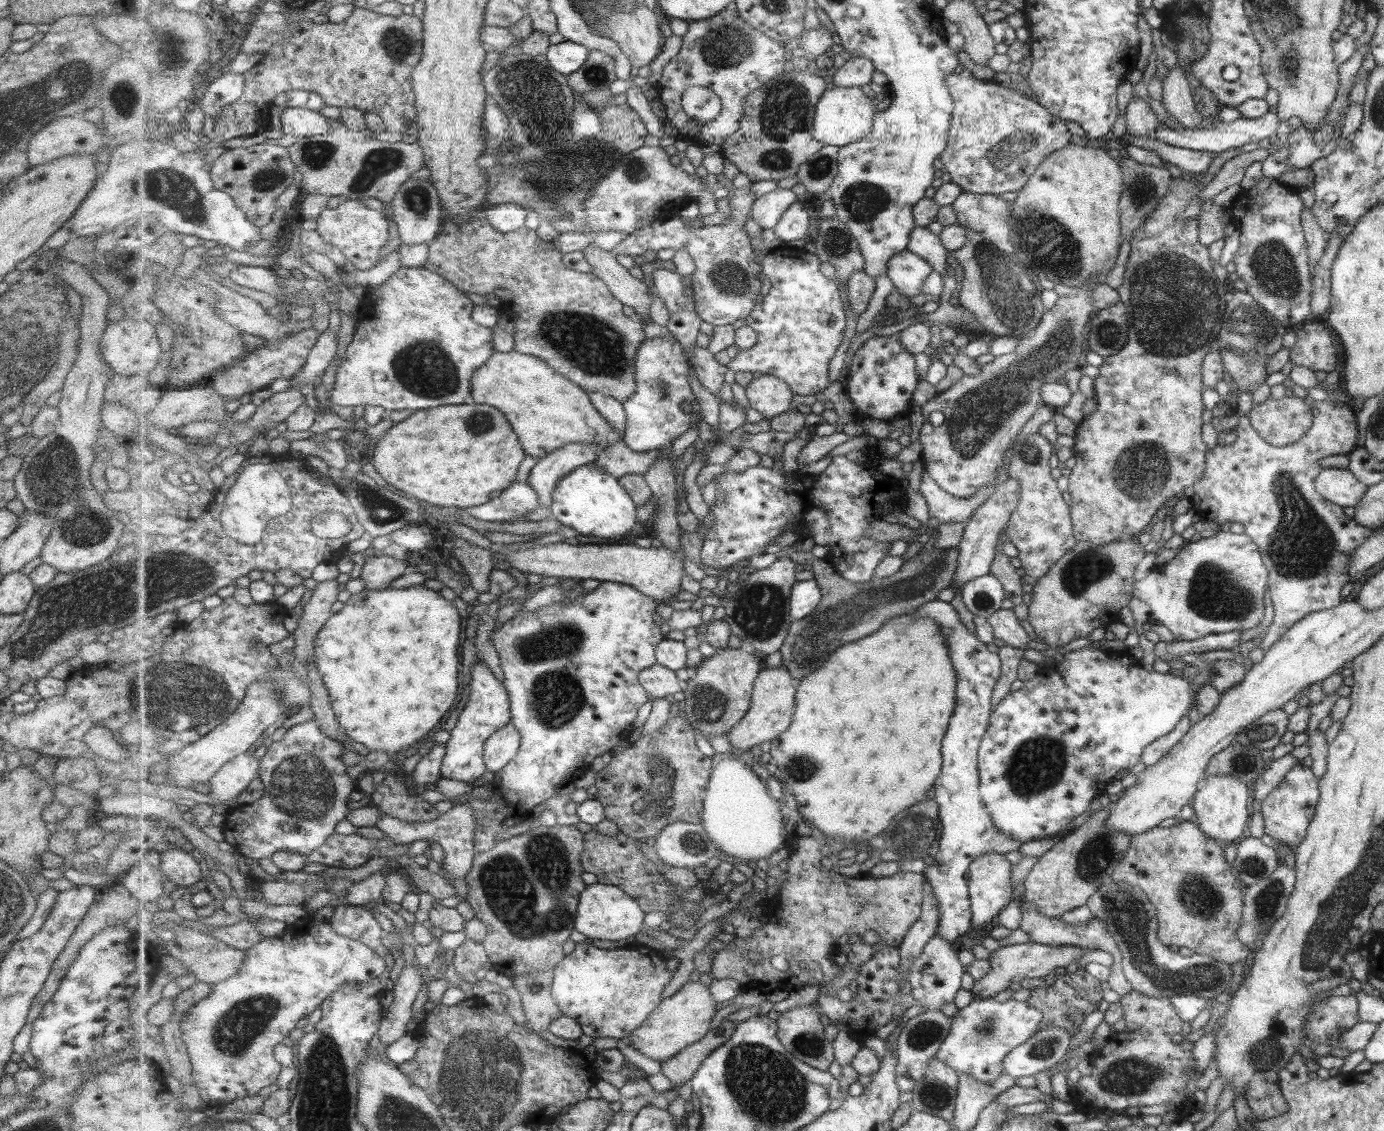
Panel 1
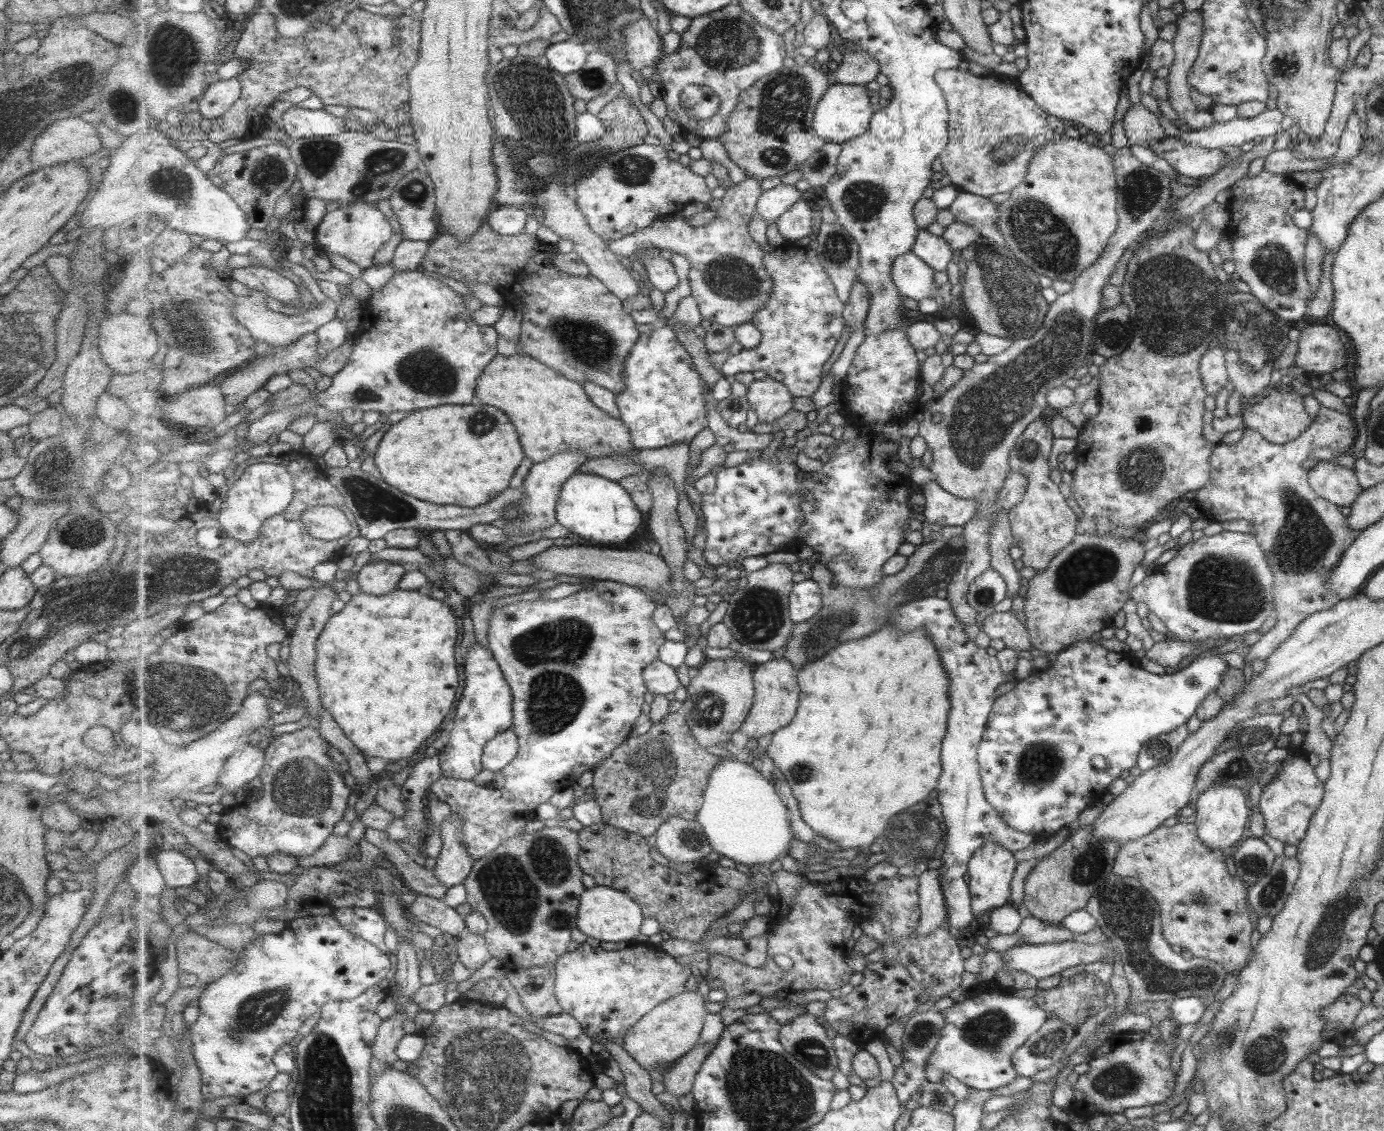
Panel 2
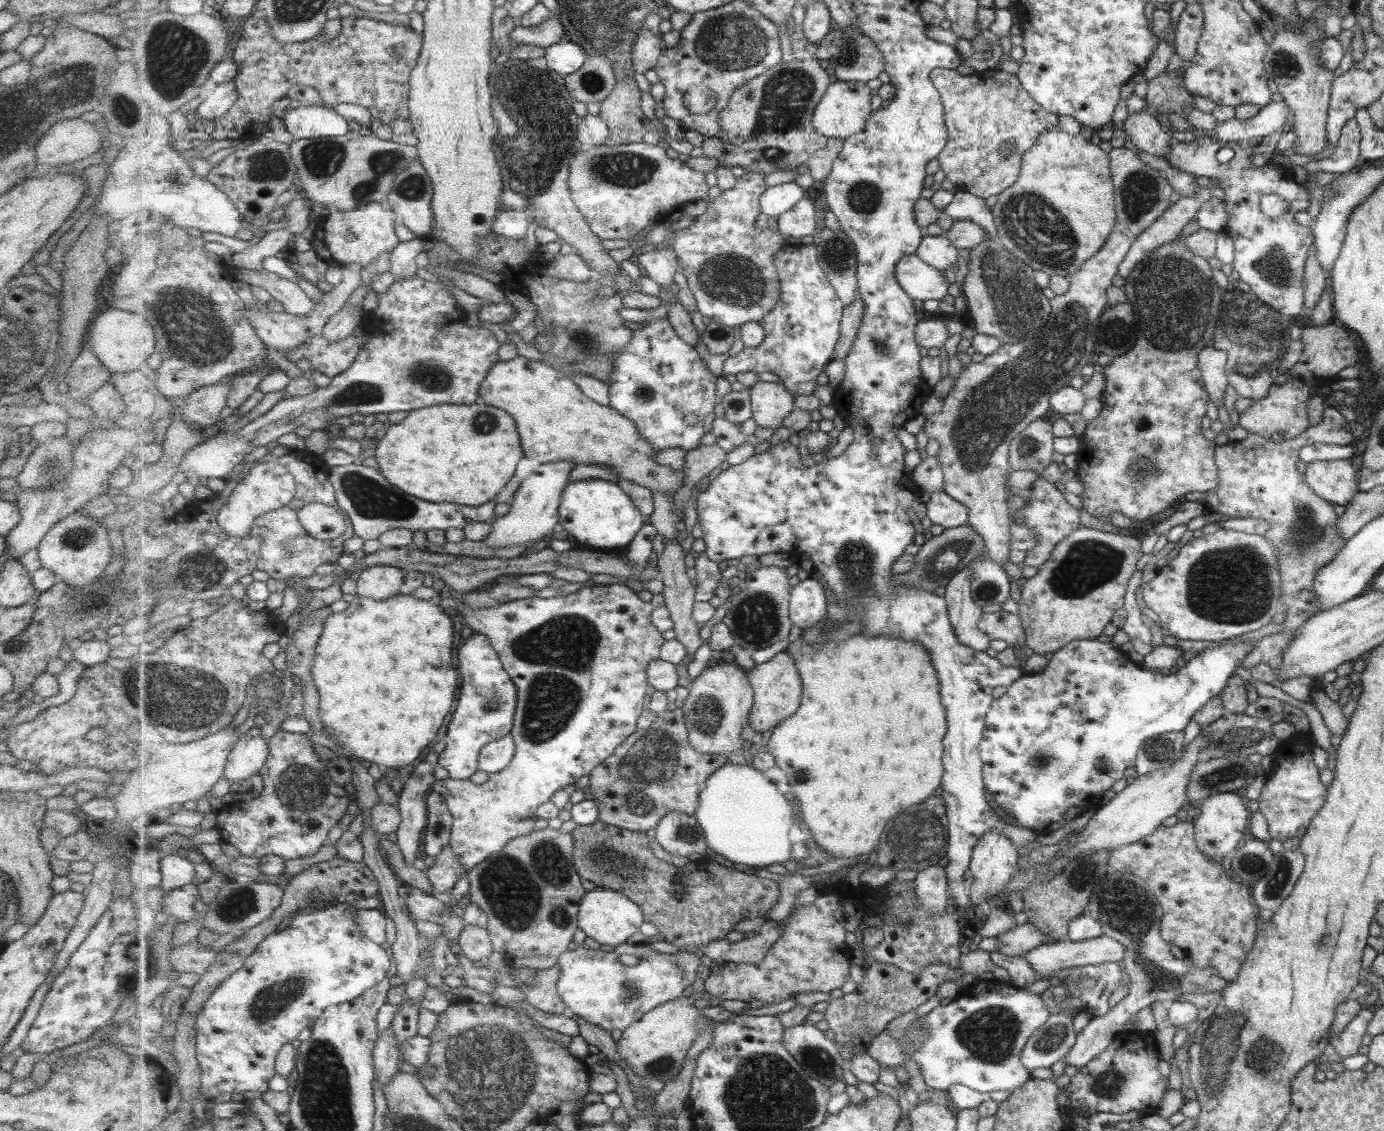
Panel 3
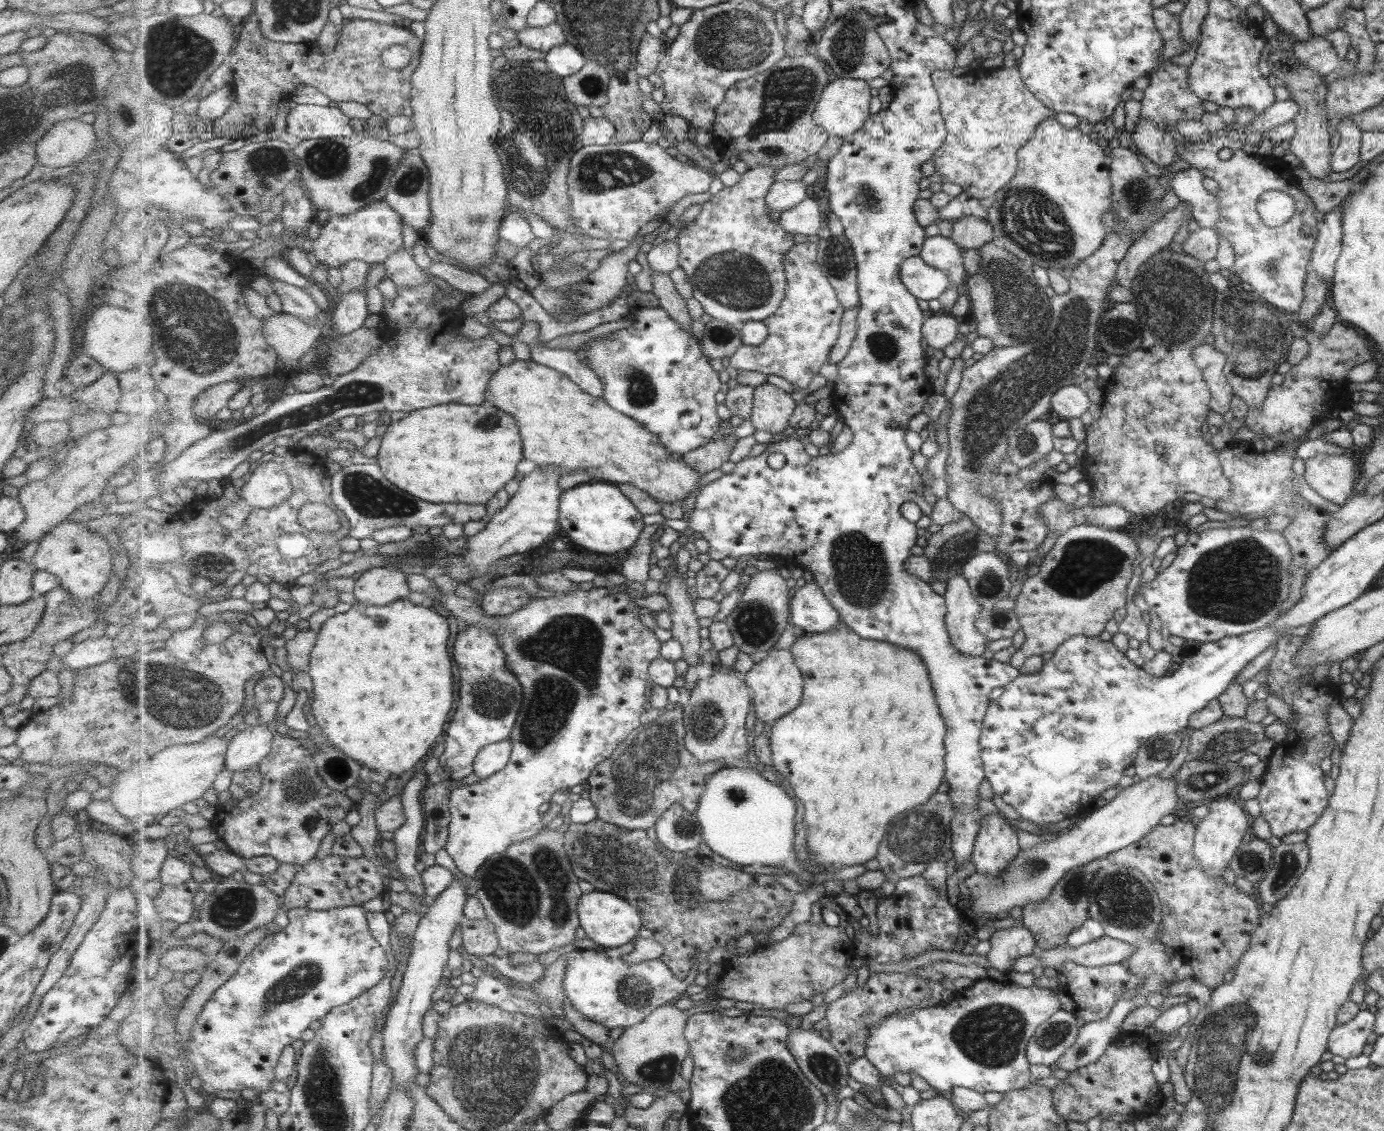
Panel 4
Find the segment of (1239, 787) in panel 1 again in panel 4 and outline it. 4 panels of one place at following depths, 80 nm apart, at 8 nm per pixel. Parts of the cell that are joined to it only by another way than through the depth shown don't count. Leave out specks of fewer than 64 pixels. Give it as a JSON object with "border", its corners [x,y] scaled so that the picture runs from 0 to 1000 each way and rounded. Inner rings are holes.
{"border":[[[887,702],[875,706],[873,709],[872,720],[868,725],[863,726],[863,740],[861,746],[863,750],[863,755],[867,765],[870,767],[870,770],[876,777],[882,775],[882,772],[889,760],[891,754],[895,750],[895,744],[897,744],[897,741],[898,741],[898,737],[900,737],[900,734],[901,734],[901,729],[902,729],[902,727],[901,727],[901,720],[889,707],[889,703]]]}

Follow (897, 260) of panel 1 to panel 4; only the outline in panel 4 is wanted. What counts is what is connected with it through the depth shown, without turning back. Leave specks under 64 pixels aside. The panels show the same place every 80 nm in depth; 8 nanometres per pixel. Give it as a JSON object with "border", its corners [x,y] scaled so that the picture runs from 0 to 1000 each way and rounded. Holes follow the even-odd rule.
{"border":[[[665,225],[656,228],[651,235],[650,245],[663,263],[670,266],[677,265],[686,248],[681,240],[671,235]]]}

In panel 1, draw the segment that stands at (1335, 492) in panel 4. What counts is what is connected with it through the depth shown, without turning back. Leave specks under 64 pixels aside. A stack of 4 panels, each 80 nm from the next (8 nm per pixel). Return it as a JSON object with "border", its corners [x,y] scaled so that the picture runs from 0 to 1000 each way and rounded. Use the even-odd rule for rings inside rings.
{"border":[[[957,414],[950,423],[950,431],[960,444],[970,448],[980,448],[988,431],[973,415]]]}

